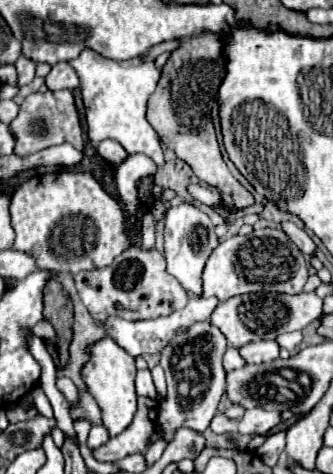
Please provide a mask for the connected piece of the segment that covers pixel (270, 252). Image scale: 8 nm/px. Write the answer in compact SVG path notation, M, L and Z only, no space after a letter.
M254 229L254 233L246 237L230 237L222 241L210 255L204 267L204 297L218 297L226 301L234 295L242 293L260 293L260 291L276 291L276 293L300 293L306 279L308 267L300 249L288 239L288 235L278 229Z

